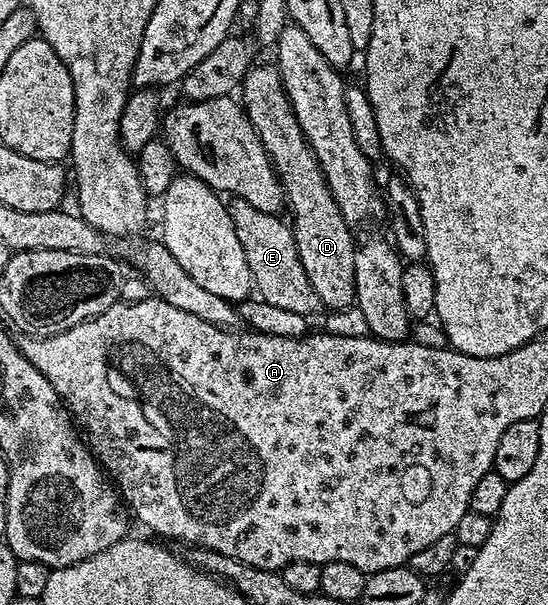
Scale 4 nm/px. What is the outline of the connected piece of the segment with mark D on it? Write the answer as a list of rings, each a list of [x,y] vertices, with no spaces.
[[[251,66],[241,84],[240,102],[246,108],[246,116],[252,121],[282,183],[288,211],[290,207],[294,214],[292,228],[299,259],[321,306],[326,311],[353,308],[356,297],[356,238],[350,232],[353,231],[351,224],[344,221],[344,213],[340,213],[340,205],[336,205],[332,189],[328,189],[328,181],[314,150],[300,129],[300,121],[288,101],[277,66]]]

